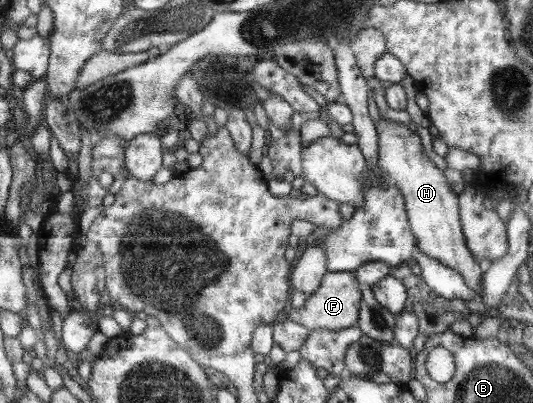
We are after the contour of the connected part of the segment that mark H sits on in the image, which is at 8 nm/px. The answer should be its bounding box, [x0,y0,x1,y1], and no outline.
[376,116,484,295]

